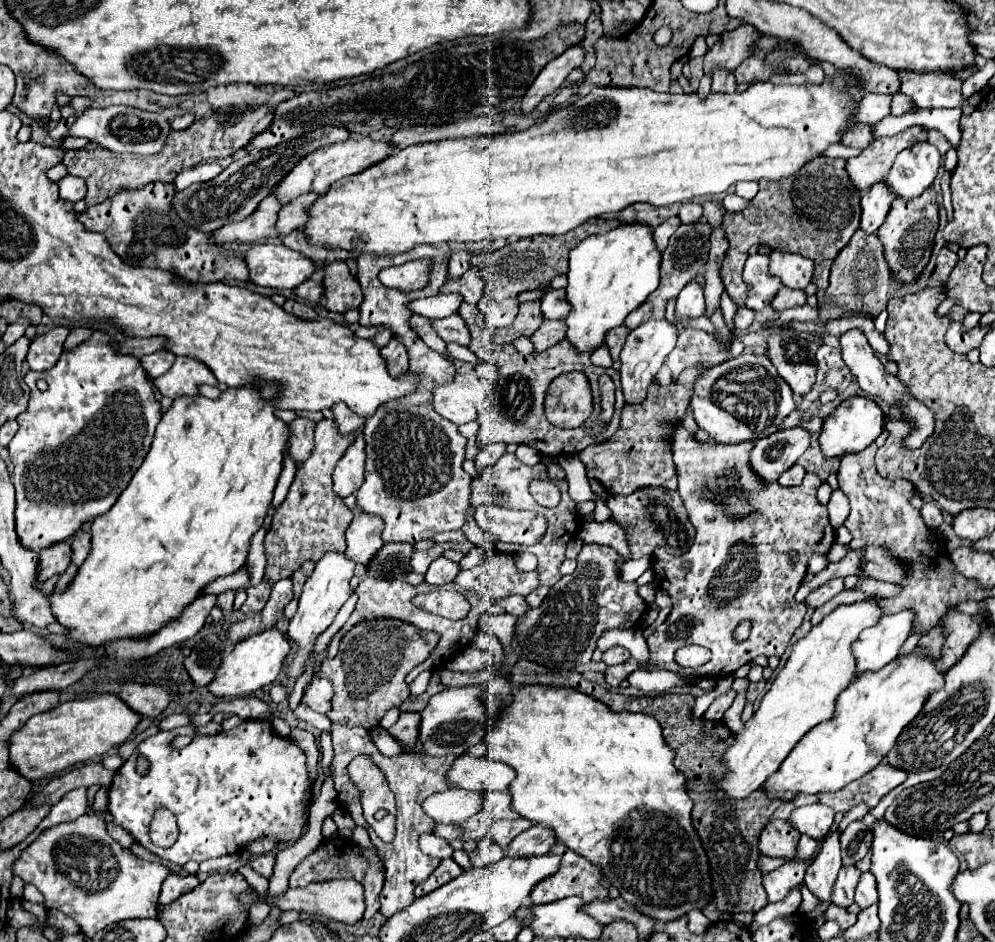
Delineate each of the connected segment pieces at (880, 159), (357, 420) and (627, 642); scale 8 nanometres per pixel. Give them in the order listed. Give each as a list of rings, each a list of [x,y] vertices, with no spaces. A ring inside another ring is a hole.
[[[911,126],[891,138],[879,138],[871,142],[857,158],[851,158],[847,162],[847,172],[851,176],[851,182],[859,190],[871,188],[873,184],[881,182],[883,176],[887,176],[895,156],[901,150],[911,148],[913,144],[925,140],[927,140],[927,130],[921,126]]]
[[[343,402],[333,404],[333,406],[331,406],[331,412],[333,412],[333,416],[335,416],[337,424],[339,424],[339,432],[343,432],[343,434],[353,432],[355,428],[363,426],[363,422],[365,422],[359,414],[351,412],[351,410],[347,408],[347,404],[343,404]]]
[[[629,628],[629,630],[607,630],[599,640],[597,648],[601,652],[613,648],[613,646],[623,646],[631,652],[631,656],[639,662],[647,662],[647,642],[643,638],[641,628]]]

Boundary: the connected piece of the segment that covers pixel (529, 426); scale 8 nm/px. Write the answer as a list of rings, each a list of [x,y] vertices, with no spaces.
[[[563,340],[555,346],[551,346],[547,352],[541,354],[531,354],[531,356],[523,356],[519,352],[515,352],[513,344],[505,344],[505,346],[483,346],[475,352],[479,356],[479,360],[483,362],[491,362],[499,366],[499,380],[495,386],[495,402],[489,410],[489,420],[479,420],[479,442],[483,446],[489,446],[493,442],[503,442],[503,444],[527,444],[531,448],[535,448],[537,452],[545,454],[545,456],[561,456],[561,454],[577,454],[581,450],[585,450],[591,444],[599,444],[599,440],[589,438],[585,434],[587,426],[581,426],[577,430],[561,430],[557,426],[553,426],[547,418],[545,418],[545,396],[547,396],[547,388],[549,384],[567,372],[583,372],[589,378],[591,388],[597,388],[597,378],[601,374],[607,374],[613,378],[613,382],[619,382],[619,372],[613,368],[597,368],[591,364],[589,354],[575,354],[573,346]]]

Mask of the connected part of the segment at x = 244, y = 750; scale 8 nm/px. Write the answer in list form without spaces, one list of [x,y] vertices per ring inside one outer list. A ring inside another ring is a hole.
[[[243,720],[237,728],[219,732],[215,736],[199,736],[191,730],[191,726],[183,726],[149,736],[137,746],[137,752],[115,772],[109,788],[109,812],[113,814],[115,824],[125,828],[141,846],[173,864],[183,866],[189,860],[203,862],[223,854],[235,854],[245,850],[249,842],[261,836],[275,836],[281,842],[293,842],[303,832],[307,822],[303,814],[307,802],[305,754],[293,744],[293,740],[277,736],[269,722]],[[173,736],[191,736],[193,740],[185,748],[173,750]],[[137,752],[149,760],[149,772],[145,776],[137,772]],[[159,806],[171,810],[179,824],[179,838],[171,848],[159,848],[149,838],[149,822]]]

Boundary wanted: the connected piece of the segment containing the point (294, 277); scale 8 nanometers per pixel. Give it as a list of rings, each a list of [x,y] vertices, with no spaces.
[[[273,242],[251,246],[245,252],[245,262],[249,268],[249,282],[265,288],[277,288],[277,290],[285,290],[285,288],[293,290],[317,270],[309,258],[303,258],[299,252],[293,252],[283,244],[273,244]]]

